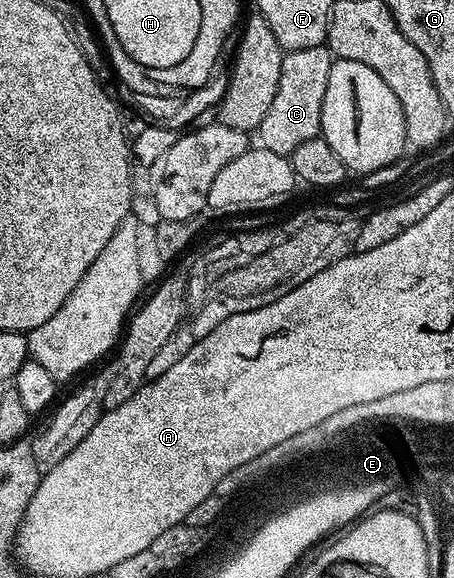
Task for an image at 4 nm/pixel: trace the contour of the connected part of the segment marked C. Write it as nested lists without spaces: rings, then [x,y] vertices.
[[[328,46],[311,49],[285,51],[281,57],[279,69],[279,89],[267,117],[263,117],[255,135],[259,137],[260,146],[271,153],[289,157],[299,145],[320,136],[321,118],[323,117],[323,93],[327,93],[327,77],[331,77],[331,65],[335,56]]]

